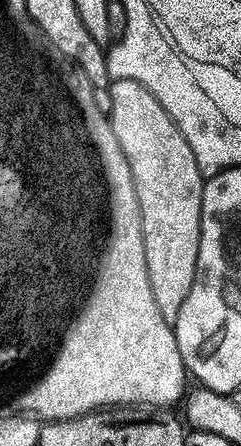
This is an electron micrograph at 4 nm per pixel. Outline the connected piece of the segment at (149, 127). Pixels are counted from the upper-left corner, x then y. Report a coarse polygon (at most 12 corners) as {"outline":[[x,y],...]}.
{"outline":[[109,85],[160,314],[198,277],[206,180],[160,102]]}

